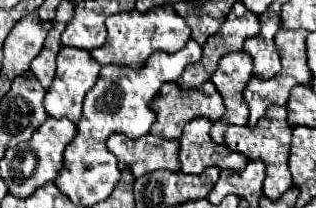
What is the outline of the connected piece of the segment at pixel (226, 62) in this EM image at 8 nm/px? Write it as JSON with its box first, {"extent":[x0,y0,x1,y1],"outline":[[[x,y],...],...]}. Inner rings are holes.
{"extent":[212,53,252,125],"outline":[[[228,53],[218,63],[218,68],[212,75],[212,83],[220,93],[222,81],[222,99],[226,105],[228,125],[246,125],[248,121],[248,107],[242,99],[242,83],[252,77],[252,61],[248,53]]]}

